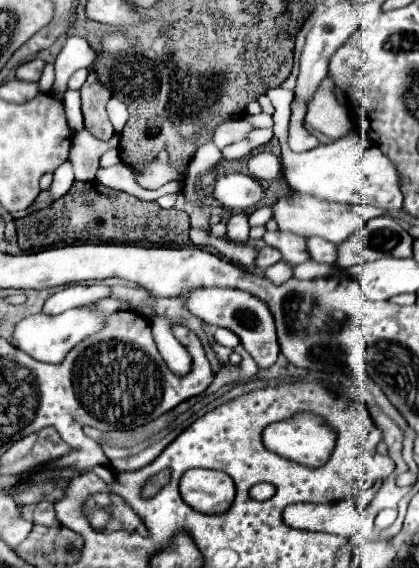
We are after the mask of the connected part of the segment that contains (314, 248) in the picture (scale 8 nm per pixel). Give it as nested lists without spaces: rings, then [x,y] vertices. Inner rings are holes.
[[[308,238],[308,252],[312,260],[324,262],[324,264],[336,264],[338,250],[336,244],[324,240],[324,238]]]

